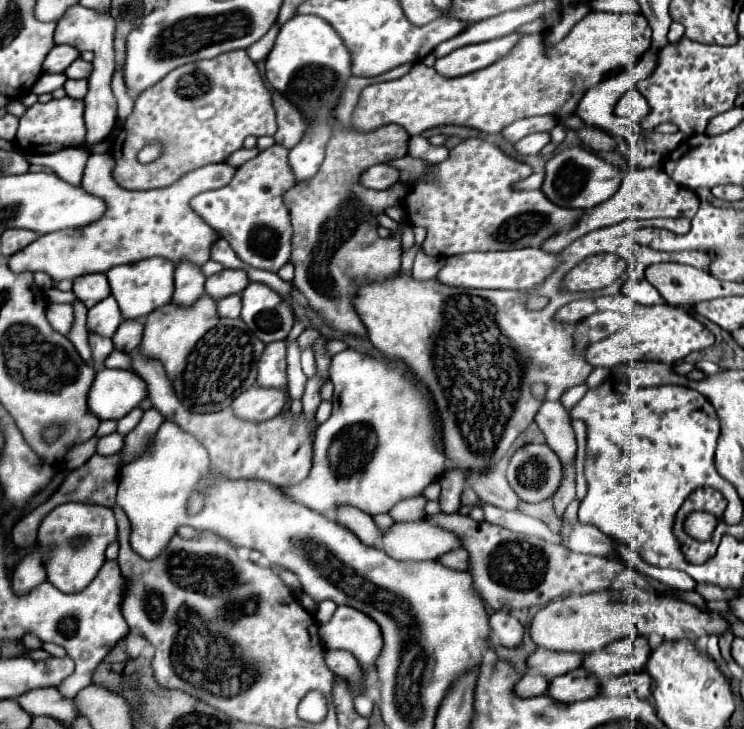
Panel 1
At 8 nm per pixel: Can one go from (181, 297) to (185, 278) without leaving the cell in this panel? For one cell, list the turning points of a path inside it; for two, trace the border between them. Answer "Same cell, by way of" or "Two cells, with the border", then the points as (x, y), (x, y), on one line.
Same cell, by way of (194, 282)

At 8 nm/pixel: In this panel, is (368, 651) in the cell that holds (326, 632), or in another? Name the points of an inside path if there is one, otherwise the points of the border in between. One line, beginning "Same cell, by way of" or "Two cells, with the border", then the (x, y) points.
Same cell, by way of (346, 642)

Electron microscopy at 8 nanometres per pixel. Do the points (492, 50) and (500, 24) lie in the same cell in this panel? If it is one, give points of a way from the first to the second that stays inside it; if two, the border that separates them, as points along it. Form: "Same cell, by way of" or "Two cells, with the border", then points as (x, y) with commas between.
Two cells, with the border (436, 58), (445, 57), (445, 55), (449, 55), (449, 53), (467, 45), (494, 41), (516, 32)

